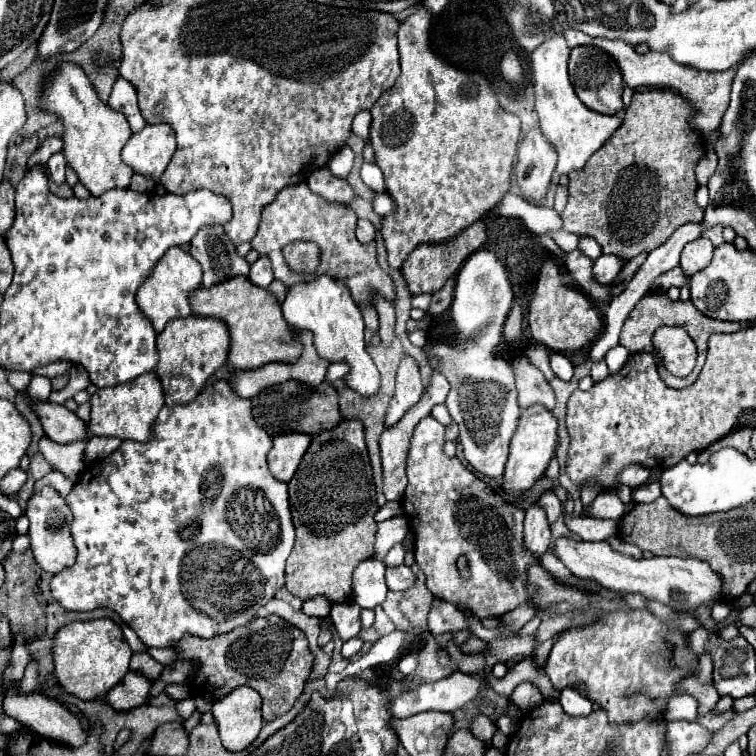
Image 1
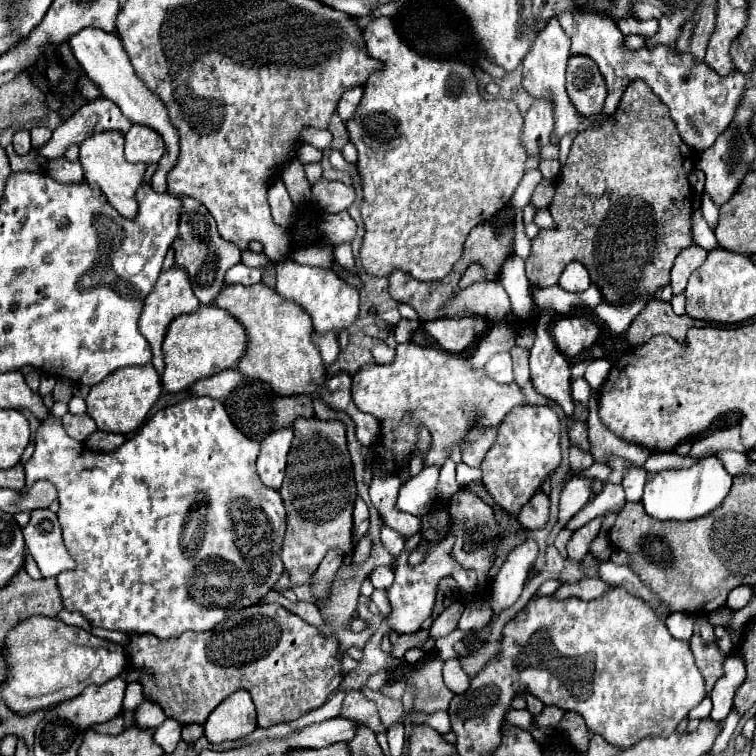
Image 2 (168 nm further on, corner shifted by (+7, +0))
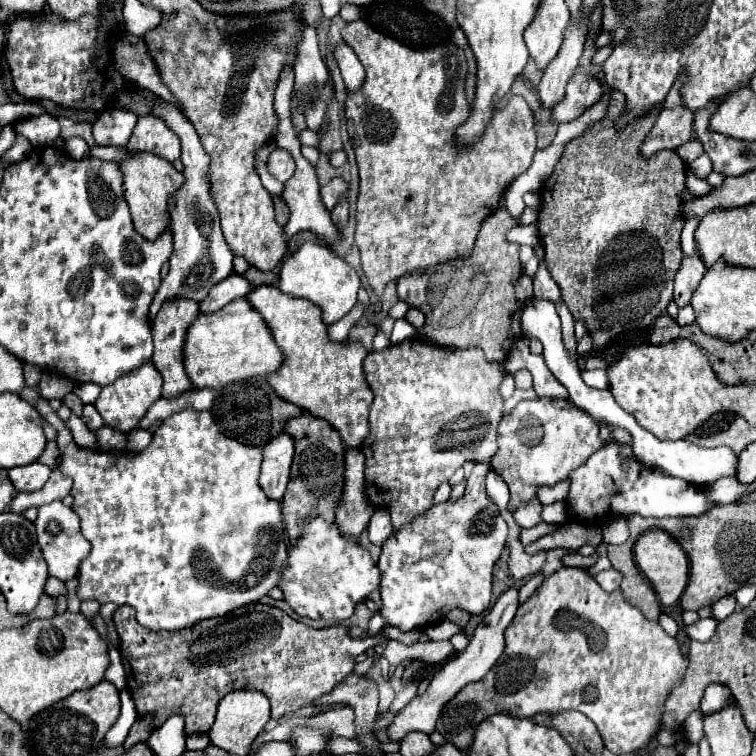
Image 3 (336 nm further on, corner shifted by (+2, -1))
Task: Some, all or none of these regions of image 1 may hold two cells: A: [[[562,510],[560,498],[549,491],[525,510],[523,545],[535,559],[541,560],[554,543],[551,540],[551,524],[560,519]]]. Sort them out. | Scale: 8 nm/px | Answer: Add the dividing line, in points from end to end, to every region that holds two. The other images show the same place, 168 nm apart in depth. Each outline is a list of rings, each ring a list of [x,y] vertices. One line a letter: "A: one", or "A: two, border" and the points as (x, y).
A: two, border (538, 501), (537, 503), (545, 511), (546, 519), (550, 525)

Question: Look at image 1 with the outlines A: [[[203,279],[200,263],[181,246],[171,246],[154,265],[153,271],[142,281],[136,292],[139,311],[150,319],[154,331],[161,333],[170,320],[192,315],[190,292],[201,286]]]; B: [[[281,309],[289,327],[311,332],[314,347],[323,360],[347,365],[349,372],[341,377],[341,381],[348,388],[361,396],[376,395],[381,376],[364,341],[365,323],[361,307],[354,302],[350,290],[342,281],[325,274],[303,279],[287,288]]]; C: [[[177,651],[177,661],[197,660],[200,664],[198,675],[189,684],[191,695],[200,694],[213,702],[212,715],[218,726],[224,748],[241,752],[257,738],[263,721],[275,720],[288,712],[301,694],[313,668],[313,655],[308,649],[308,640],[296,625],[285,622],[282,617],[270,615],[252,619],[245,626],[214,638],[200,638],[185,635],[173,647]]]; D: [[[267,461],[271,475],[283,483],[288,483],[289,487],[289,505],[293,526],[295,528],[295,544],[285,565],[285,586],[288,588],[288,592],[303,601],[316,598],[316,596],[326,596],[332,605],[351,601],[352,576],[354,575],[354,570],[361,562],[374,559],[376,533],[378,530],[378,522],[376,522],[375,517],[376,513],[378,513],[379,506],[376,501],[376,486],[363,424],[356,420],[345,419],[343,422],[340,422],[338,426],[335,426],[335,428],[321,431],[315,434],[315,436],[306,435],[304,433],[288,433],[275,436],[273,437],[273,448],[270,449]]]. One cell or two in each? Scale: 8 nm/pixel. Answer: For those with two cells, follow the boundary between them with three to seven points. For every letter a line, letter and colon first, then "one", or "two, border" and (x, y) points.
A: one
B: one
C: two, border (213, 703), (235, 687), (245, 684), (249, 685), (260, 697), (260, 712), (263, 720)
D: two, border (311, 436), (309, 445), (288, 483)

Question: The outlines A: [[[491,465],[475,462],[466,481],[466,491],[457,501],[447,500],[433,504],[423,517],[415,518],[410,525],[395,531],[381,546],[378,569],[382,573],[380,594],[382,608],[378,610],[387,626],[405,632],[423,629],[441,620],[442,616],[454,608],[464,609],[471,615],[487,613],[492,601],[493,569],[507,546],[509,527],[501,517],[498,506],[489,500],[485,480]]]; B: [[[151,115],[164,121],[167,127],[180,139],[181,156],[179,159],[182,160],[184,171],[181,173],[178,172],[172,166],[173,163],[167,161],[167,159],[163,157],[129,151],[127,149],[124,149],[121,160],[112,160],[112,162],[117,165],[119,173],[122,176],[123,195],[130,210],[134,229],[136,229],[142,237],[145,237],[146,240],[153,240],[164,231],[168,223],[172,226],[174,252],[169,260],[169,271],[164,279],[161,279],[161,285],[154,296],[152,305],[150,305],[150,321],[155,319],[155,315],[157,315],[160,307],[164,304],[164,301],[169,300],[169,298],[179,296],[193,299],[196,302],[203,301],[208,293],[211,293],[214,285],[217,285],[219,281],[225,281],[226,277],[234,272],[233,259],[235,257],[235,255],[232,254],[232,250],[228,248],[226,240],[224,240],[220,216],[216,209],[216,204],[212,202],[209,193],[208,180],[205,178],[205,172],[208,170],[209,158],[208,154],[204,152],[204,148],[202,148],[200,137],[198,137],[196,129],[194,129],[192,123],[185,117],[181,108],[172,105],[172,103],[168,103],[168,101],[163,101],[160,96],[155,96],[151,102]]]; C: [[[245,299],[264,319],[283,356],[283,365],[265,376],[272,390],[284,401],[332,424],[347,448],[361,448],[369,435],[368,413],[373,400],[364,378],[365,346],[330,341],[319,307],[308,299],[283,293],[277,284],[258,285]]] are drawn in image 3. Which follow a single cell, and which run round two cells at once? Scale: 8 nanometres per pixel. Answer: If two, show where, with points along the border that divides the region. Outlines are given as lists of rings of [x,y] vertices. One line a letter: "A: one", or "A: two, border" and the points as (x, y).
A: one
B: two, border (181, 172), (181, 185), (167, 199), (170, 222)
C: one

